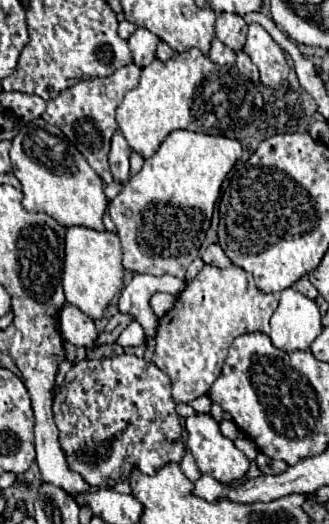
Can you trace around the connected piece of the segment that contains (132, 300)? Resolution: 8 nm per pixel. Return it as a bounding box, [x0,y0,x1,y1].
[118,274,186,338]

